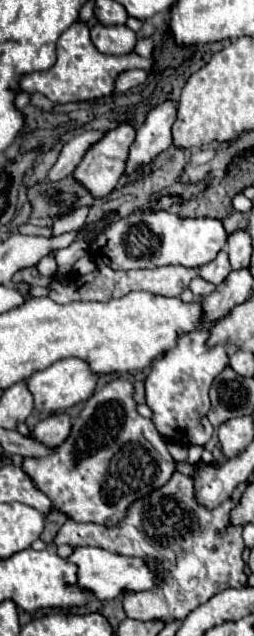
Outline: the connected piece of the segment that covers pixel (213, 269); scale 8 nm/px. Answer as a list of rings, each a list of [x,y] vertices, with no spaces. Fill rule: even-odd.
[[[219,251],[219,255],[211,263],[207,263],[199,269],[199,275],[213,285],[219,285],[229,273],[231,273],[231,267],[229,267],[227,251]]]

